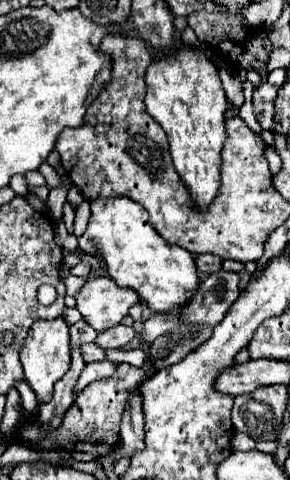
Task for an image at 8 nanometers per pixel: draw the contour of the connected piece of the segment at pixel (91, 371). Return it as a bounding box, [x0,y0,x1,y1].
[74,359,116,399]

